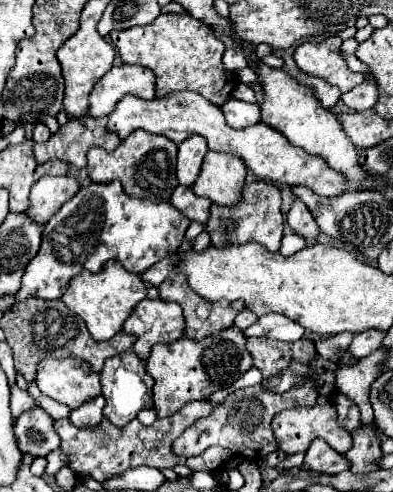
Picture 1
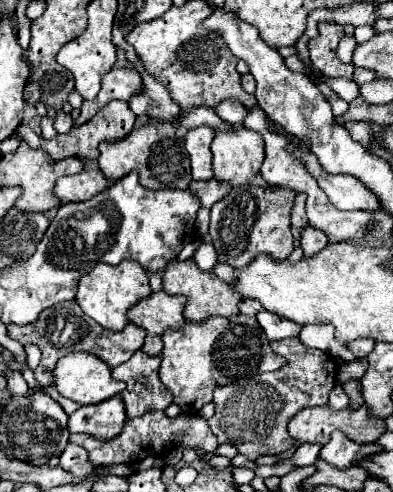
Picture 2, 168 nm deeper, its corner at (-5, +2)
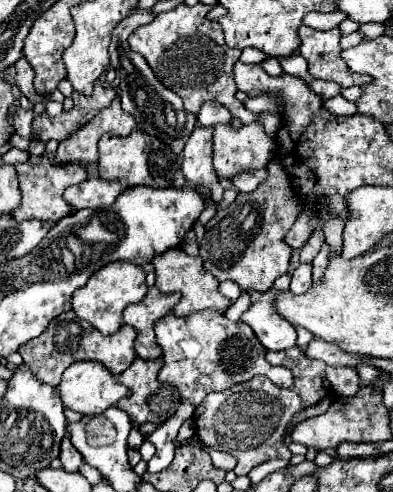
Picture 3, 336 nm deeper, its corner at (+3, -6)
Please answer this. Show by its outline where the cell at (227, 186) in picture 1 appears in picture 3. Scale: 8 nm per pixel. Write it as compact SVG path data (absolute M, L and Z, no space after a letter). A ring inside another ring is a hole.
M218 124L214 128L214 168L222 178L232 178L250 168L266 168L274 154L274 140L266 136L262 124L244 124L242 128L232 128L232 124Z

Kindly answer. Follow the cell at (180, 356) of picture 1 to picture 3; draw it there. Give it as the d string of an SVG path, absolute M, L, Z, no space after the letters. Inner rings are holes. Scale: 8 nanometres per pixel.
M170 312L170 316L154 324L154 330L164 358L158 380L176 386L182 402L190 400L198 406L208 392L226 390L254 376L268 376L284 388L292 386L292 372L288 368L272 366L264 360L266 348L258 342L252 328L244 322L230 322L222 312L194 312L194 316L176 316Z

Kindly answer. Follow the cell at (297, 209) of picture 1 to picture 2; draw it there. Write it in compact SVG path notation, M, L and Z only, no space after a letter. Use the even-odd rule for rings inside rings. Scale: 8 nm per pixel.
M310 224L306 228L302 228L302 238L300 238L300 246L304 250L304 256L312 256L314 252L322 250L328 244L328 236L326 232L320 232L318 228L312 228Z

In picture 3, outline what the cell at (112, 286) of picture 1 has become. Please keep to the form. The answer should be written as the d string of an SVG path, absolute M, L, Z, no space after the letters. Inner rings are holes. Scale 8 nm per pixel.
M112 262L100 270L96 270L96 274L90 276L88 284L74 292L72 306L74 306L74 312L82 320L90 322L96 330L100 330L104 334L112 334L122 326L122 310L128 304L140 302L144 298L146 290L148 290L146 274L140 266L136 266L132 262Z

